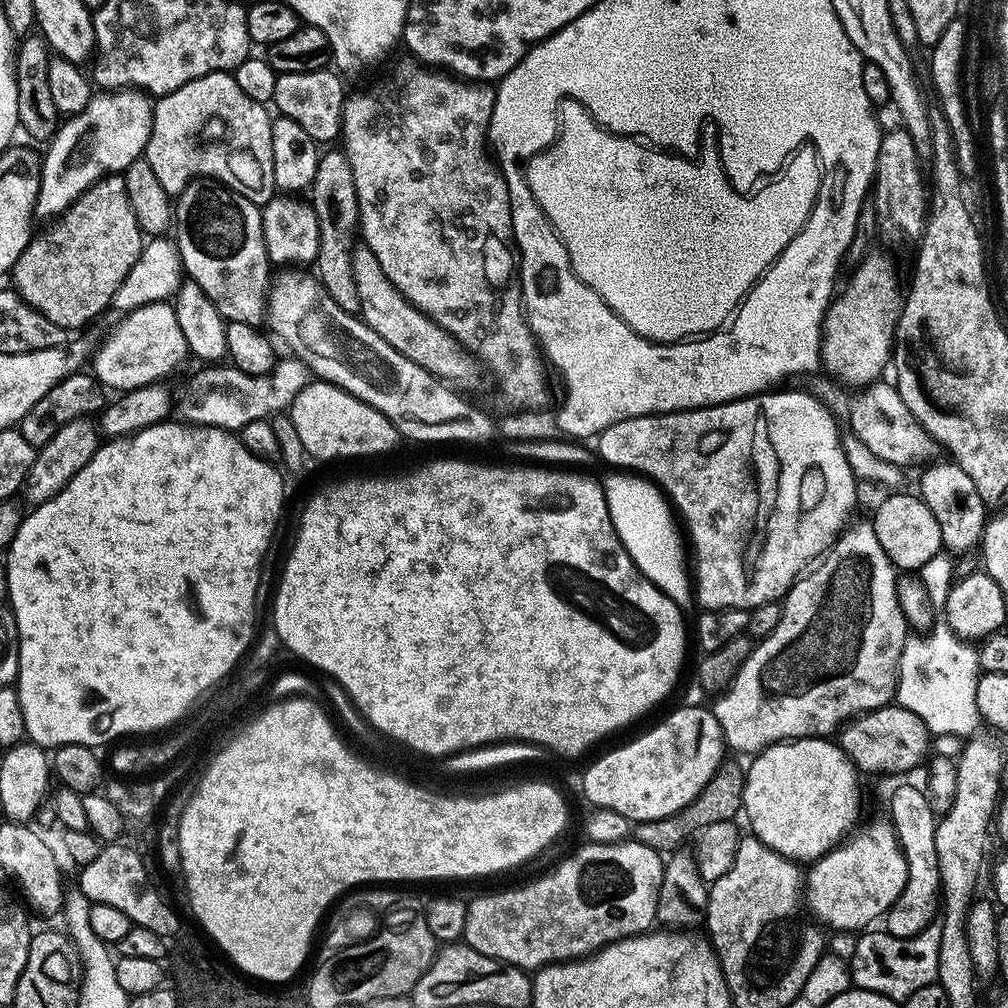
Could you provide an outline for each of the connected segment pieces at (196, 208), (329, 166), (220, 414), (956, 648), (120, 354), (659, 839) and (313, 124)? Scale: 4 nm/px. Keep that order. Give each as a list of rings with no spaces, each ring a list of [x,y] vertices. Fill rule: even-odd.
[[[219,182],[185,184],[174,204],[174,239],[187,279],[205,291],[226,321],[246,322],[255,328],[265,323],[270,291],[261,209]]]
[[[343,150],[325,151],[318,162],[310,189],[310,205],[317,214],[320,227],[320,246],[314,261],[314,272],[325,292],[342,310],[359,313],[358,286],[354,284],[353,253],[358,247],[360,207],[354,186],[354,170],[350,170],[348,155]],[[357,240],[357,241],[356,241]]]
[[[291,358],[292,360],[277,359],[276,365],[269,372],[261,376],[251,376],[242,370],[231,366],[204,366],[201,372],[196,372],[174,396],[174,412],[183,423],[198,424],[201,428],[227,428],[238,430],[246,426],[246,422],[258,422],[268,420],[273,416],[291,409],[294,398],[310,383],[310,369],[303,360]]]
[[[940,622],[923,634],[909,635],[900,655],[895,701],[918,715],[931,735],[971,737],[981,725],[977,686],[982,675],[977,649],[960,639],[947,623]]]
[[[171,303],[147,304],[127,313],[124,320],[109,336],[108,341],[96,354],[94,375],[105,389],[117,388],[117,393],[132,392],[147,384],[163,381],[190,353],[182,336],[178,318]]]
[[[731,758],[721,761],[710,782],[696,795],[687,807],[664,819],[641,821],[633,827],[633,839],[650,846],[661,854],[677,851],[687,839],[688,841],[711,823],[733,821],[741,813],[744,800],[744,778],[746,772]]]
[[[319,68],[313,72],[302,74],[290,74],[289,72],[279,73],[274,86],[274,98],[271,103],[276,107],[279,115],[286,118],[294,118],[310,138],[317,142],[332,140],[341,135],[344,123],[344,92],[345,81],[335,71],[328,68]]]

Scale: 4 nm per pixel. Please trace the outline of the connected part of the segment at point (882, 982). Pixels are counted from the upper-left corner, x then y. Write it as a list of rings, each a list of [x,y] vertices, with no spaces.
[[[935,918],[926,930],[908,939],[898,938],[883,930],[877,930],[877,932],[868,930],[861,933],[857,937],[859,940],[854,952],[848,960],[853,985],[873,993],[880,993],[897,1004],[902,1004],[915,991],[935,983],[938,972],[938,949],[942,940],[942,924],[943,919]]]

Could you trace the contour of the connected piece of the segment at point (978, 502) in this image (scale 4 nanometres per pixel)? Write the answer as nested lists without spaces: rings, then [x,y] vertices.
[[[951,462],[930,465],[920,476],[918,495],[938,520],[941,542],[949,553],[957,554],[979,545],[986,523],[986,505],[966,470]]]

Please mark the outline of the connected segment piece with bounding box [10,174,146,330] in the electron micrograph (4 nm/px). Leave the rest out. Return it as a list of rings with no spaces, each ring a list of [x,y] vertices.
[[[109,174],[103,180],[97,180],[95,184],[91,184],[80,197],[68,207],[62,219],[59,219],[49,232],[42,236],[33,237],[31,243],[26,246],[26,250],[22,250],[22,254],[18,258],[18,262],[13,266],[10,273],[10,280],[13,280],[15,291],[20,293],[29,305],[37,308],[43,316],[50,318],[50,322],[54,322],[54,326],[62,326],[65,330],[73,330],[72,328],[84,328],[91,322],[95,316],[100,316],[104,311],[109,311],[112,299],[114,298],[114,290],[118,290],[118,286],[122,286],[122,278],[126,278],[126,274],[130,274],[130,266],[134,266],[134,262],[138,262],[140,252],[144,249],[146,236],[141,231],[138,218],[135,216],[134,210],[131,208],[130,198],[127,194],[127,186],[124,176],[120,174]]]

